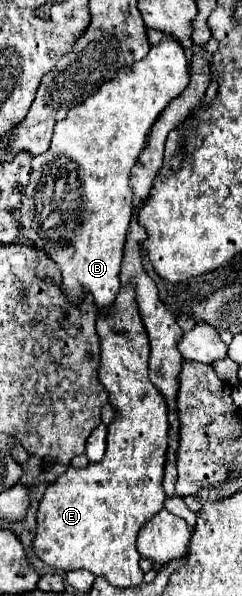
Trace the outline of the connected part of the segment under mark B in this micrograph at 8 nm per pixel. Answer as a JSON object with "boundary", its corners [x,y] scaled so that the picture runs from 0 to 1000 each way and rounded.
{"boundary":[[[674,65],[665,72],[624,76],[607,96],[550,106],[541,112],[508,112],[475,133],[426,139],[393,159],[302,180],[260,203],[227,206],[227,227],[211,233],[202,253],[128,270],[128,300],[70,354],[87,398],[128,404],[145,418],[186,421],[236,441],[260,465],[260,492],[277,502],[293,502],[302,512],[335,512],[360,492],[384,495],[384,508],[409,529],[475,508],[500,482],[492,455],[550,344],[533,287],[599,247],[607,223],[649,203],[657,190],[698,176],[707,166],[740,163],[773,143],[781,109],[756,79],[715,65]]]}

